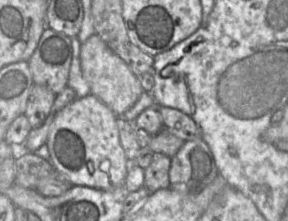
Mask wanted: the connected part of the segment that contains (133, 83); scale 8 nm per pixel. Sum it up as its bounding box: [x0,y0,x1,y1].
[80,34,144,115]

